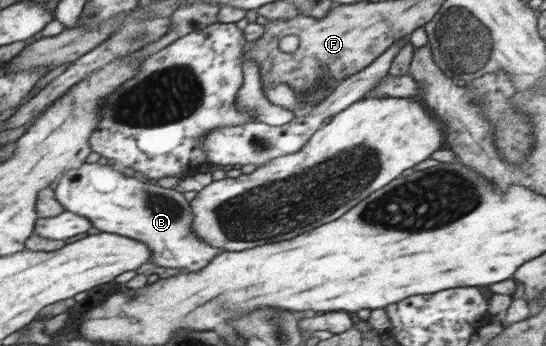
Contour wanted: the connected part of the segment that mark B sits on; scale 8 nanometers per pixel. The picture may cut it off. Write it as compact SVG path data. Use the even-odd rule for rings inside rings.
M84 163L81 168L67 170L52 185L55 199L65 210L89 218L100 232L119 234L149 246L155 260L151 264L163 268L179 268L179 272L197 273L205 269L223 250L205 243L193 233L193 209L175 189L142 182L136 177L123 176L110 165Z

